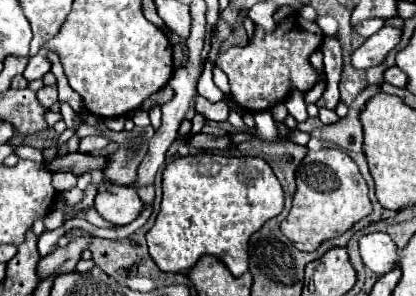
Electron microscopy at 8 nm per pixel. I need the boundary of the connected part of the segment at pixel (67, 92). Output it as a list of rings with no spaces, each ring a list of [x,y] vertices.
[[[49,52],[47,58],[51,61],[51,72],[56,77],[58,87],[58,102],[68,103],[75,112],[79,113],[84,110],[82,98],[70,86],[64,74],[59,57],[54,52]]]

